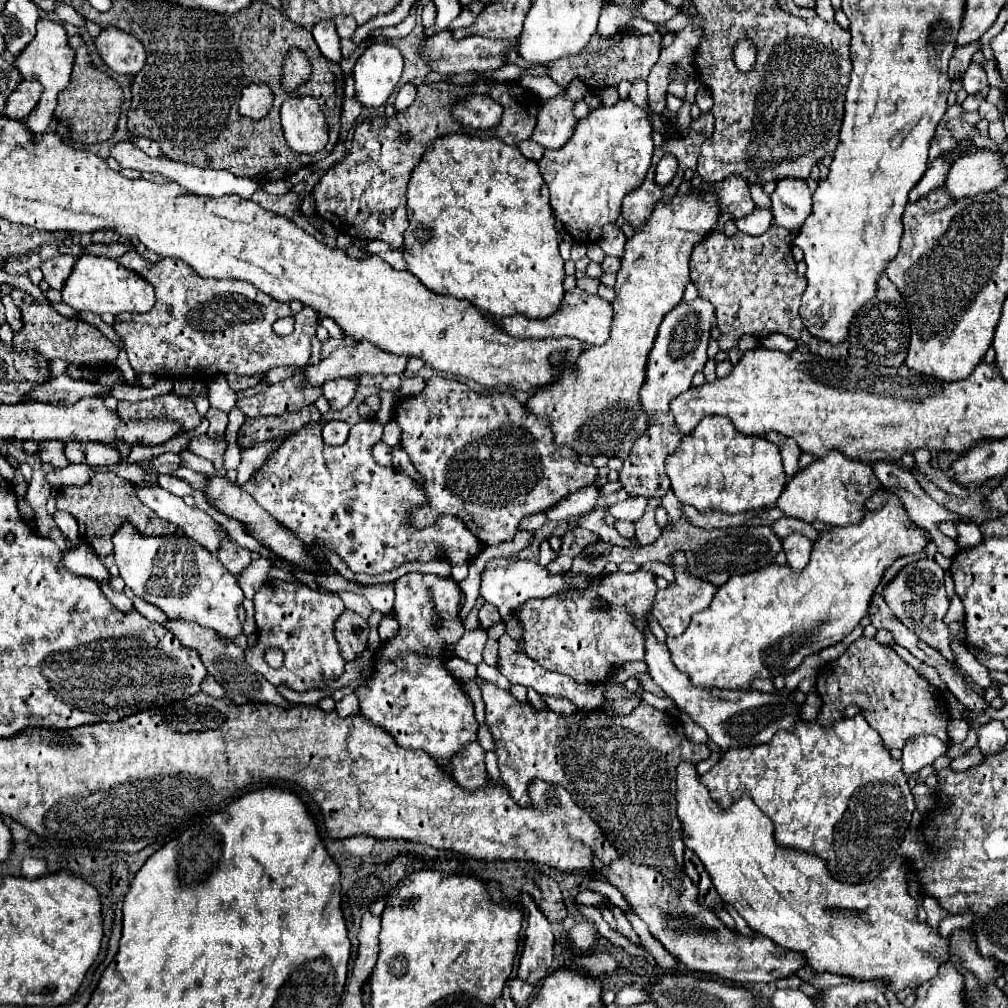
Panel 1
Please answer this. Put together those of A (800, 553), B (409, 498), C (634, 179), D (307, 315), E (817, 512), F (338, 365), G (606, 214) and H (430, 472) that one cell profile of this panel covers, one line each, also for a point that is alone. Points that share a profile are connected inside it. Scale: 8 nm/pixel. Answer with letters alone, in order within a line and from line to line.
A
B
C G
D
E
F
H

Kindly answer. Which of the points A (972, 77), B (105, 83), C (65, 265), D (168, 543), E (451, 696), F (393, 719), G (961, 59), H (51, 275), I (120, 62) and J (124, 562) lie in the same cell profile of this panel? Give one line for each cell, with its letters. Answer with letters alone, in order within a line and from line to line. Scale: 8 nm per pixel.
A
B
C H
D J
E F
G
I

